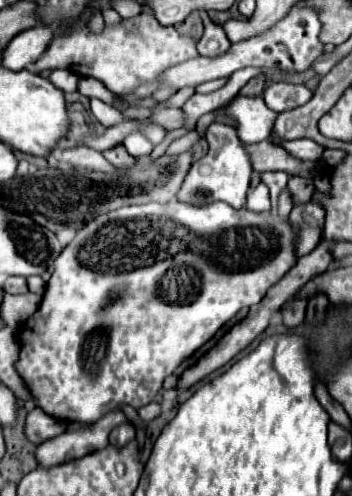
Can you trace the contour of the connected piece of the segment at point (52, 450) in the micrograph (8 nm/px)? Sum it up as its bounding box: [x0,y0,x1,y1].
[34,411,126,467]

